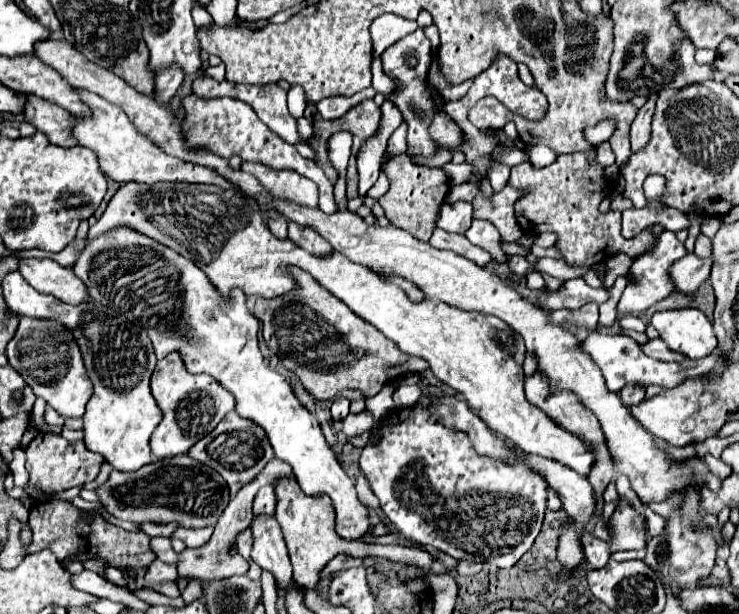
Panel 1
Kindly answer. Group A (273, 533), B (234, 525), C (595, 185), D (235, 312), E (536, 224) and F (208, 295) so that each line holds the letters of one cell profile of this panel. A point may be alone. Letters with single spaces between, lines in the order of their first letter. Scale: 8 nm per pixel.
A
B
C E
D F

